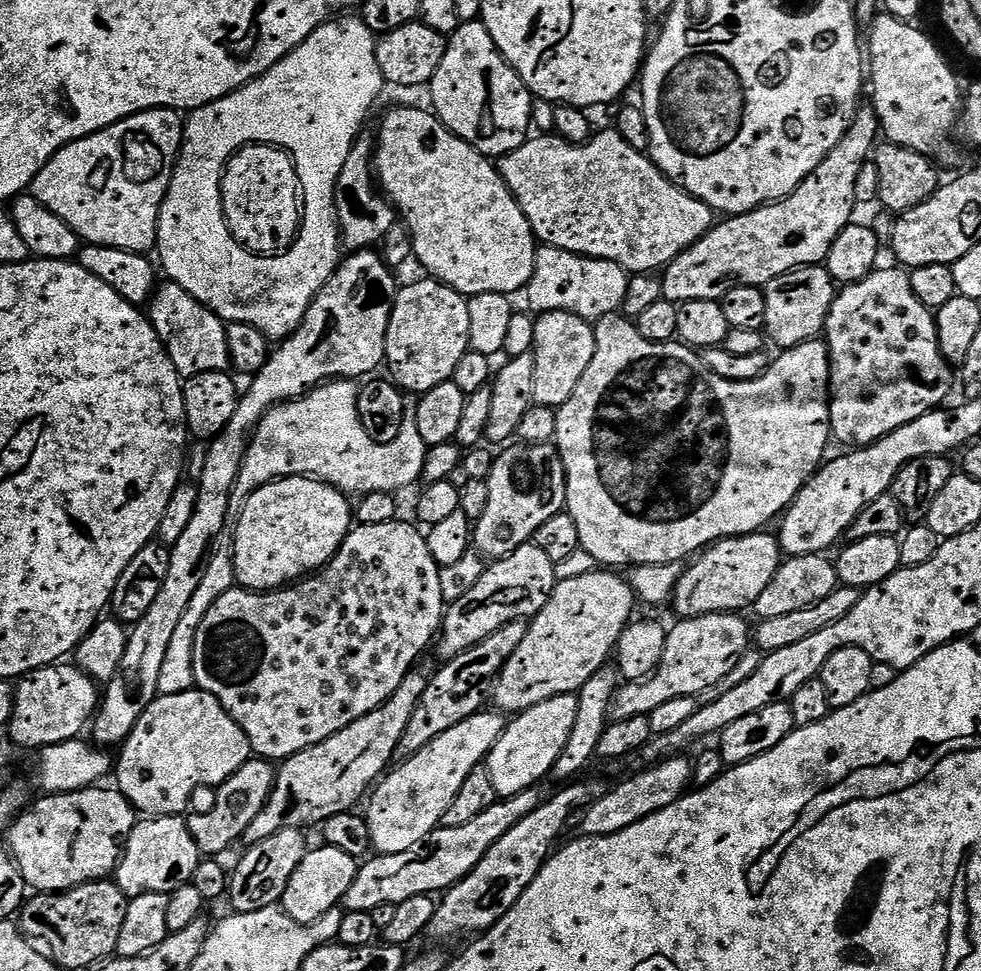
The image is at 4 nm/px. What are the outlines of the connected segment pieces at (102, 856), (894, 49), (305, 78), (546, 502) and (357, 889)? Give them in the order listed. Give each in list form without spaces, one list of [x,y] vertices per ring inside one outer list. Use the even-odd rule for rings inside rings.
[[[108,786],[41,795],[33,808],[25,807],[13,820],[6,843],[29,889],[36,888],[32,890],[37,893],[69,892],[92,881],[107,880],[115,873],[128,835],[136,829],[138,813],[121,792],[104,787]]]
[[[887,14],[877,15],[876,19],[872,21],[870,25],[870,31],[872,31],[872,33],[870,33],[869,36],[867,33],[866,36],[866,56],[870,61],[870,92],[872,88],[872,100],[870,100],[870,106],[878,114],[878,118],[880,119],[880,130],[883,139],[887,141],[887,143],[906,146],[918,154],[931,158],[937,165],[943,166],[945,169],[947,169],[946,167],[952,168],[960,160],[960,152],[956,149],[955,142],[952,141],[952,131],[954,131],[955,128],[957,131],[958,121],[962,116],[962,88],[960,92],[960,84],[956,81],[956,76],[952,73],[951,66],[944,61],[944,56],[938,49],[936,49],[935,42],[932,41],[926,33],[919,32],[919,30],[915,28],[916,26],[915,23],[905,22]]]
[[[344,14],[340,18],[340,21],[332,18],[329,19],[328,23],[318,26],[318,30],[314,30],[314,34],[310,34],[310,38],[306,38],[306,42],[302,42],[302,46],[298,46],[290,54],[286,54],[286,58],[282,58],[282,62],[270,66],[270,70],[266,70],[266,74],[262,74],[257,80],[252,80],[246,86],[226,94],[226,98],[218,98],[218,102],[210,102],[201,108],[193,108],[187,113],[184,122],[184,145],[180,147],[180,157],[176,160],[176,168],[172,171],[172,181],[160,211],[155,251],[160,252],[158,264],[163,275],[165,272],[168,275],[165,277],[171,283],[182,286],[182,290],[186,290],[186,294],[190,294],[198,302],[202,302],[202,306],[206,306],[214,314],[218,314],[221,320],[228,324],[246,322],[250,326],[258,326],[258,330],[262,330],[262,334],[266,334],[269,341],[272,342],[283,342],[294,334],[294,330],[298,330],[302,318],[306,318],[306,310],[310,310],[310,302],[314,302],[314,298],[322,290],[322,286],[326,286],[328,279],[336,273],[336,267],[339,266],[342,259],[340,223],[336,221],[338,174],[342,174],[342,166],[345,164],[346,158],[350,158],[350,150],[356,145],[356,138],[361,135],[363,129],[360,127],[367,122],[368,115],[371,114],[372,107],[375,106],[376,99],[380,96],[380,91],[385,91],[386,88],[382,70],[378,70],[378,58],[376,57],[377,33],[371,32],[366,26],[366,22],[359,15]],[[268,142],[274,142],[291,149],[292,156],[296,158],[300,168],[300,180],[304,180],[304,192],[308,196],[308,221],[304,223],[304,236],[300,239],[300,244],[296,244],[296,252],[293,252],[291,258],[281,260],[258,258],[254,254],[245,255],[244,252],[240,252],[240,248],[236,248],[231,240],[228,240],[224,223],[220,221],[220,195],[218,195],[217,181],[220,180],[220,170],[225,163],[225,156],[228,156],[228,153],[233,152],[233,149],[237,149],[238,146]]]
[[[523,442],[508,447],[493,459],[487,479],[490,502],[486,502],[486,514],[474,524],[475,551],[492,562],[511,556],[514,550],[529,543],[542,525],[565,511],[568,502],[568,479],[559,448],[551,443]]]
[[[539,787],[527,788],[522,790],[522,794],[497,799],[496,804],[483,814],[478,814],[474,822],[466,822],[466,826],[438,827],[425,840],[418,842],[415,848],[402,850],[402,854],[376,854],[365,859],[356,869],[350,890],[346,890],[343,907],[350,912],[372,913],[375,907],[399,905],[406,902],[406,898],[447,892],[459,880],[466,879],[472,873],[474,866],[482,862],[486,850],[490,850],[490,846],[494,846],[494,842],[498,842],[506,830],[526,818],[526,814],[534,814],[534,810],[538,810],[538,806],[546,799],[545,793],[540,791]]]

